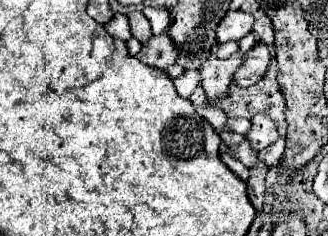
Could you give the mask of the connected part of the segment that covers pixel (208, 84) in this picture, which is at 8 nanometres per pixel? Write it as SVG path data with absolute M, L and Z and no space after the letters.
M236 53L230 59L216 59L216 57L206 59L206 63L200 67L200 75L202 75L202 87L206 93L208 105L228 95L228 87L232 85L234 73L240 65L242 65L240 53Z

